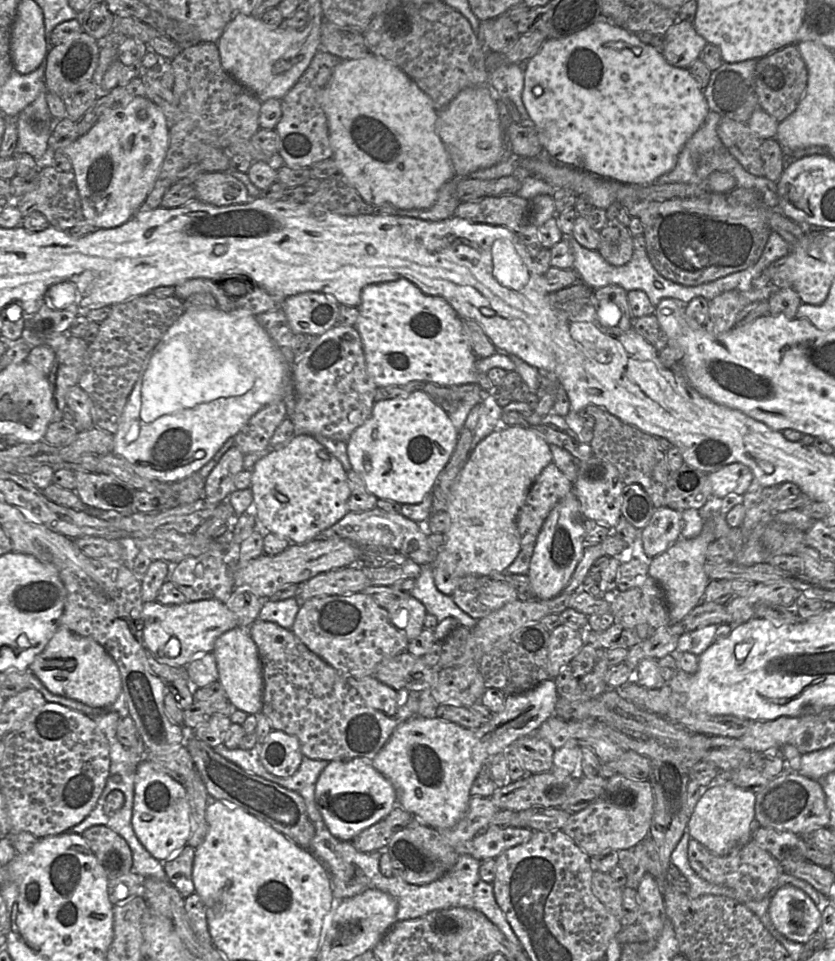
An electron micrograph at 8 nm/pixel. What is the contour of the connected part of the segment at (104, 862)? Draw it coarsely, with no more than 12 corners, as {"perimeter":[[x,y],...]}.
{"perimeter":[[103,825],[83,834],[108,879],[132,872],[128,843]]}

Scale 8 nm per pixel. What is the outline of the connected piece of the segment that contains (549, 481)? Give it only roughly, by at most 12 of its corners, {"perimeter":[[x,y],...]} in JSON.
{"perimeter":[[548,464],[517,516],[521,547],[534,544],[572,483]]}

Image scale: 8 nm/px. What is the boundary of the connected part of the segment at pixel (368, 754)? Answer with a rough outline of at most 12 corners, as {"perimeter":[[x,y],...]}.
{"perimeter":[[256,620],[272,730],[373,760],[420,692],[345,676]]}

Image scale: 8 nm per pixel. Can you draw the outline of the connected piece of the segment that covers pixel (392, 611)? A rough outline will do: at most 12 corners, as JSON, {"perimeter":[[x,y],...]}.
{"perimeter":[[413,596],[395,598],[386,610],[408,640],[424,628],[426,609]]}

